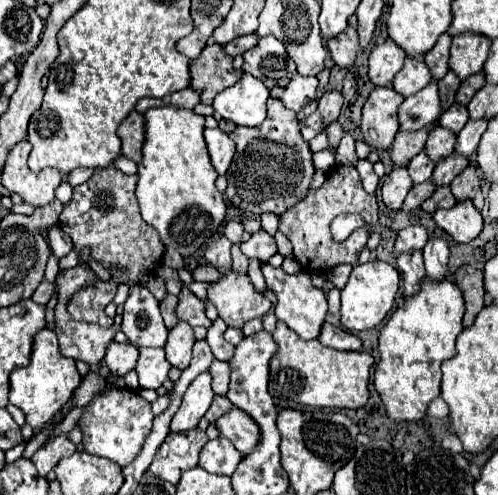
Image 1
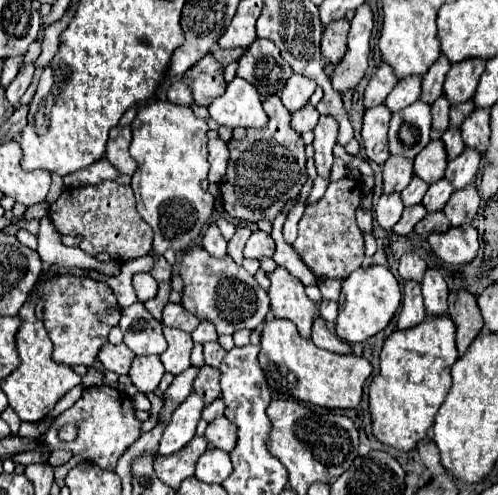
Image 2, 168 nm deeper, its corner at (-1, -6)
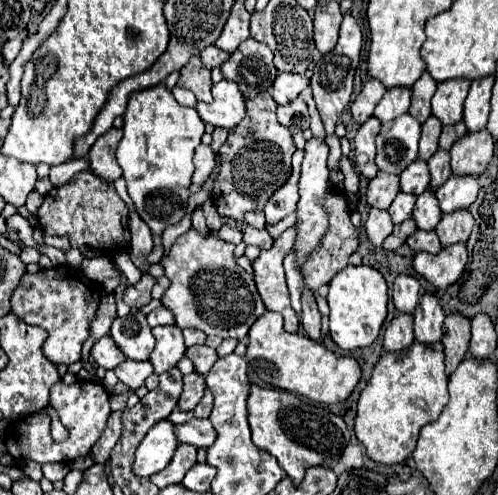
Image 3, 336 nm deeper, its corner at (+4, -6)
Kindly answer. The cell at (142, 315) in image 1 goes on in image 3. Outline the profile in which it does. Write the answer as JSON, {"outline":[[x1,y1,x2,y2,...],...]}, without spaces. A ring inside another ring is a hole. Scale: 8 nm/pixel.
{"outline":[[131,312,125,318,115,318,111,326,111,336,129,360,149,360,155,346,151,326,141,312]]}

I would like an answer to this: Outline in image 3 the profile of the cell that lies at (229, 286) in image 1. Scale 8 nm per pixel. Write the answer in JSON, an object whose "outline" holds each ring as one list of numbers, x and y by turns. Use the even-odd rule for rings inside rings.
{"outline":[[189,228,161,258,159,264,171,282,161,304,173,312,179,328,197,328,207,336,215,334,219,338,243,340,253,322,265,312,253,276,237,266,233,250,233,244,221,240,213,232,203,236]]}

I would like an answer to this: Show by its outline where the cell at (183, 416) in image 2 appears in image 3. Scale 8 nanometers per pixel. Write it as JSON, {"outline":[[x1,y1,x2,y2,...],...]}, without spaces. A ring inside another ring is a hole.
{"outline":[[161,420,147,432,147,436,137,446,133,474,137,474,139,478,149,478,169,464,177,448,173,428,175,426,169,420]]}

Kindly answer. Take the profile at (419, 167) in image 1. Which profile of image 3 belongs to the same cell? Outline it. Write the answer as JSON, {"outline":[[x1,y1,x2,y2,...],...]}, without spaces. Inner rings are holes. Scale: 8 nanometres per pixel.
{"outline":[[399,192,393,200,393,204,389,206,389,214,393,218,393,224,401,224,405,222,407,218,411,218,411,212,413,212,413,206,415,206,415,196,413,194,403,194]]}

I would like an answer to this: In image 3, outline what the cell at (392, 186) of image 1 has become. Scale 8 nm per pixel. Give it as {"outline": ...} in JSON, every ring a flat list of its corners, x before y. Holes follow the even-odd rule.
{"outline":[[369,210,369,218,365,222,365,232,367,232,367,240,377,248,383,244,383,240,391,234,393,230,393,222,389,218,387,210]]}

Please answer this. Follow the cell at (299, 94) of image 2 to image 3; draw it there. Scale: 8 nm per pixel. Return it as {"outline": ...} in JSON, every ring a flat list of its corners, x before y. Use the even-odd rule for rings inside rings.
{"outline":[[279,72,277,78,275,78,275,82,273,82,271,94,273,94,273,98,275,98,277,104,289,104,307,86,309,86,307,78,301,78,299,74,291,74,291,72]]}

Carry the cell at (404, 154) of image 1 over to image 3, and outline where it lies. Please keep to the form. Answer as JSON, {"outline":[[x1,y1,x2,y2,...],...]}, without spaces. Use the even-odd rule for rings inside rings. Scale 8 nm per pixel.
{"outline":[[379,172,367,188,367,206,387,210,393,198,399,194,399,176]]}

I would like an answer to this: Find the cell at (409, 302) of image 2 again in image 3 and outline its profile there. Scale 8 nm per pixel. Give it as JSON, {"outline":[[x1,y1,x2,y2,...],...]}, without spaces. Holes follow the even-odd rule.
{"outline":[[399,314,385,330,383,348,385,352,403,352,413,342,413,318,409,314]]}

